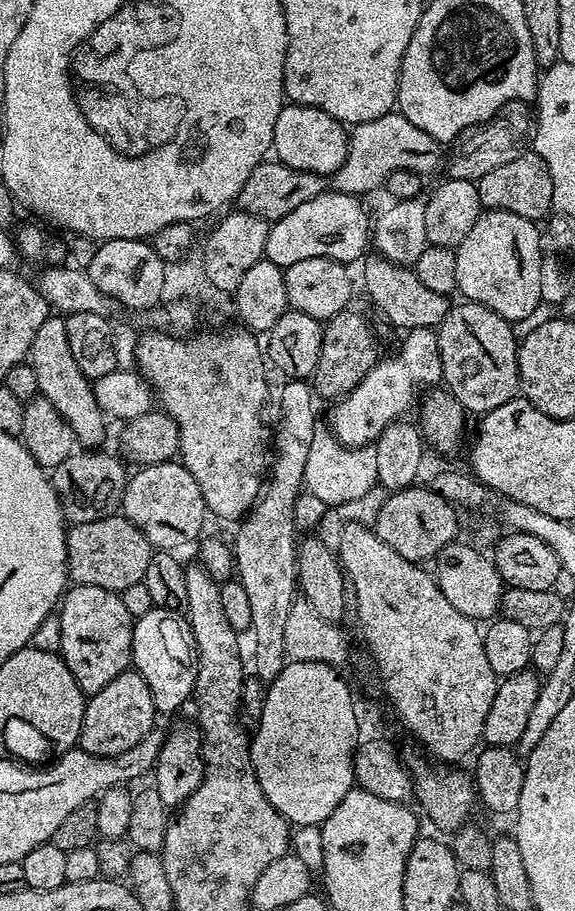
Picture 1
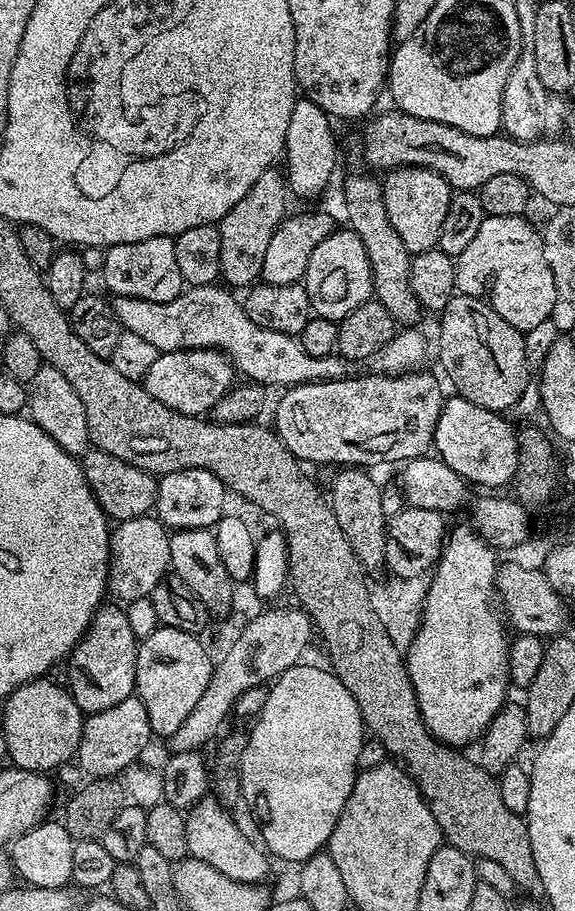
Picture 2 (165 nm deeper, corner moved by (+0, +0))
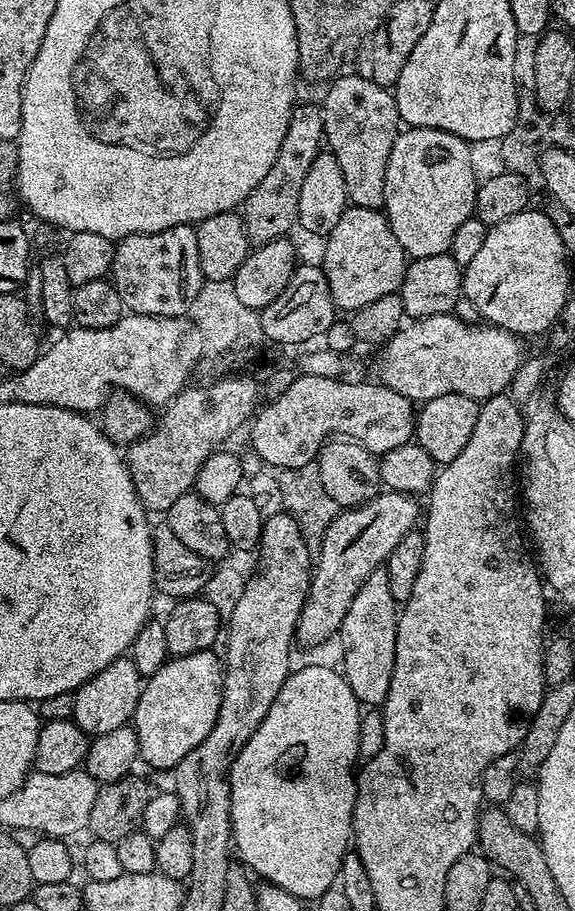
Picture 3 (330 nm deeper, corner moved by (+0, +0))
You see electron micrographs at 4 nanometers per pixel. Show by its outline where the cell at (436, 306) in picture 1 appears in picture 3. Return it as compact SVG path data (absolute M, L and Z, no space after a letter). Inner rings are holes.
M341 74L327 85L328 93L320 108L326 148L338 158L338 166L342 166L349 205L380 210L384 206L386 162L390 162L390 150L394 150L394 142L402 131L400 111L389 89L378 86L367 75L348 75Z

